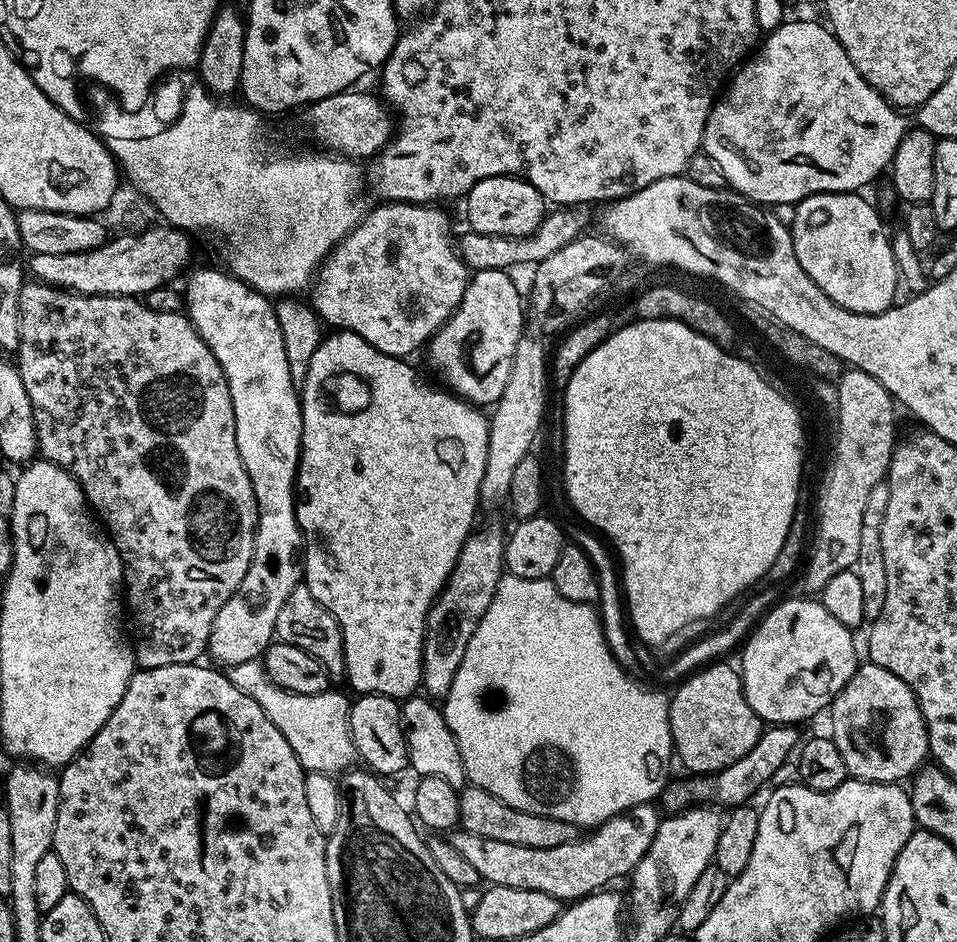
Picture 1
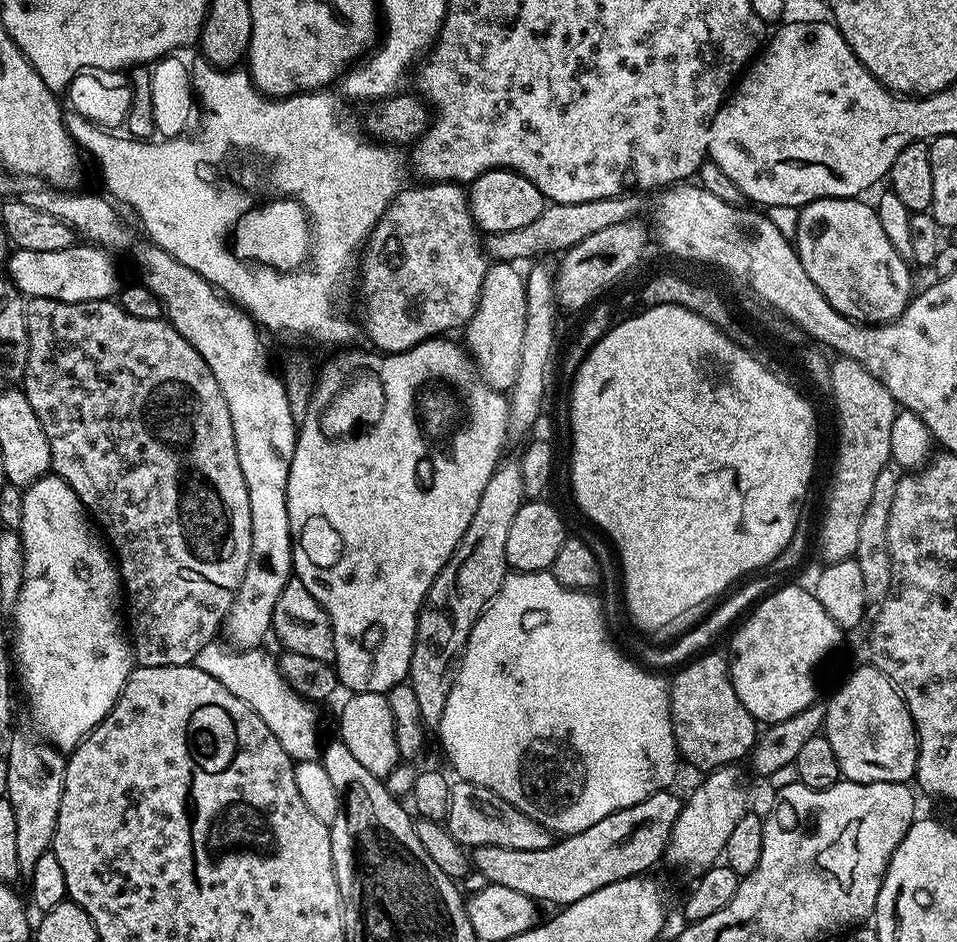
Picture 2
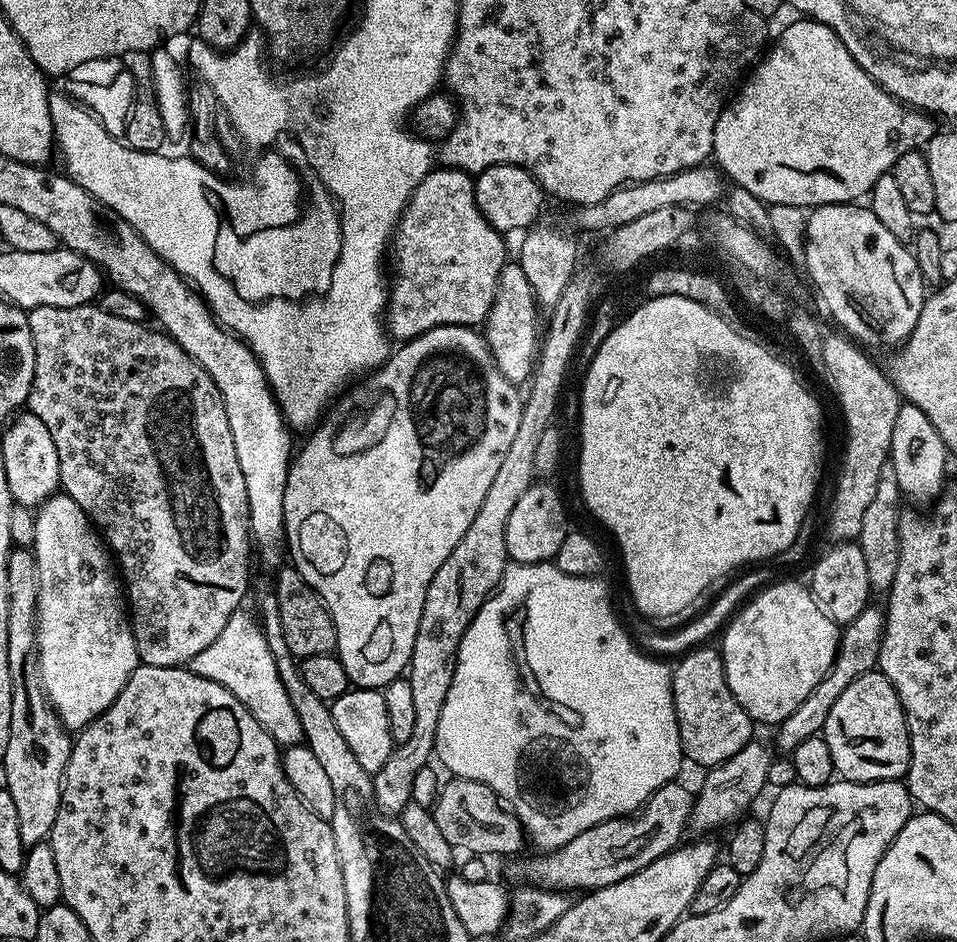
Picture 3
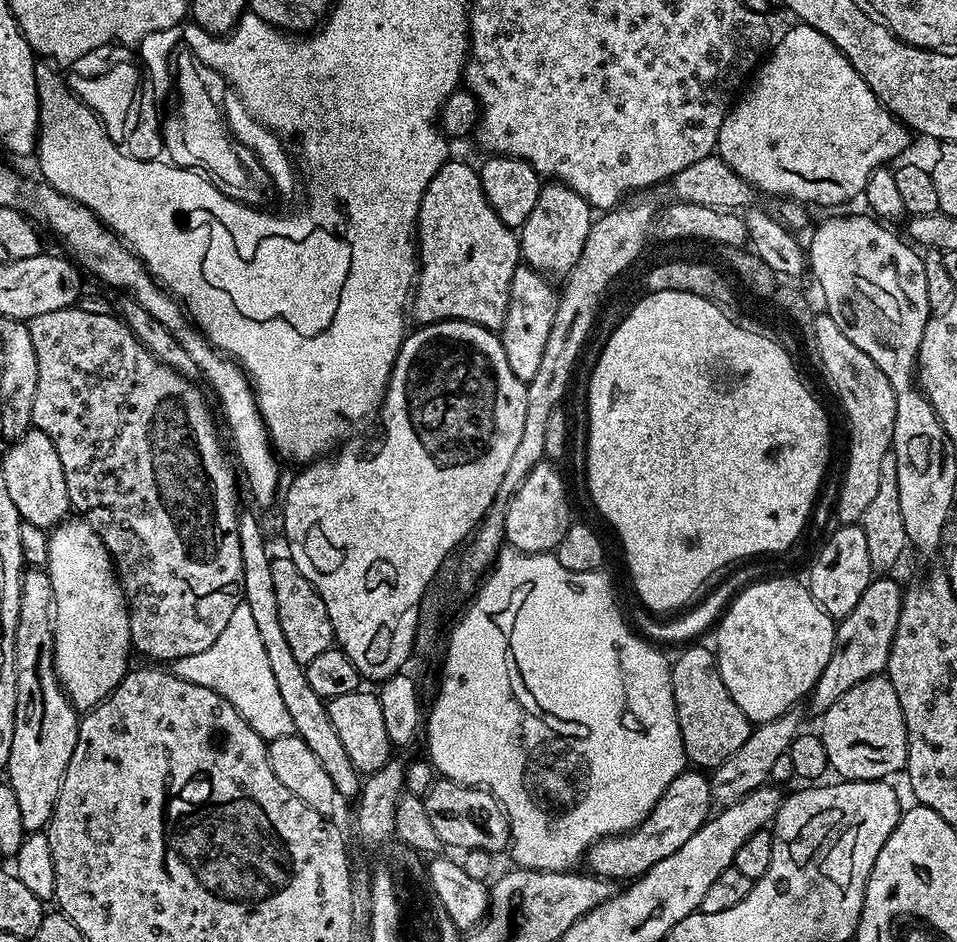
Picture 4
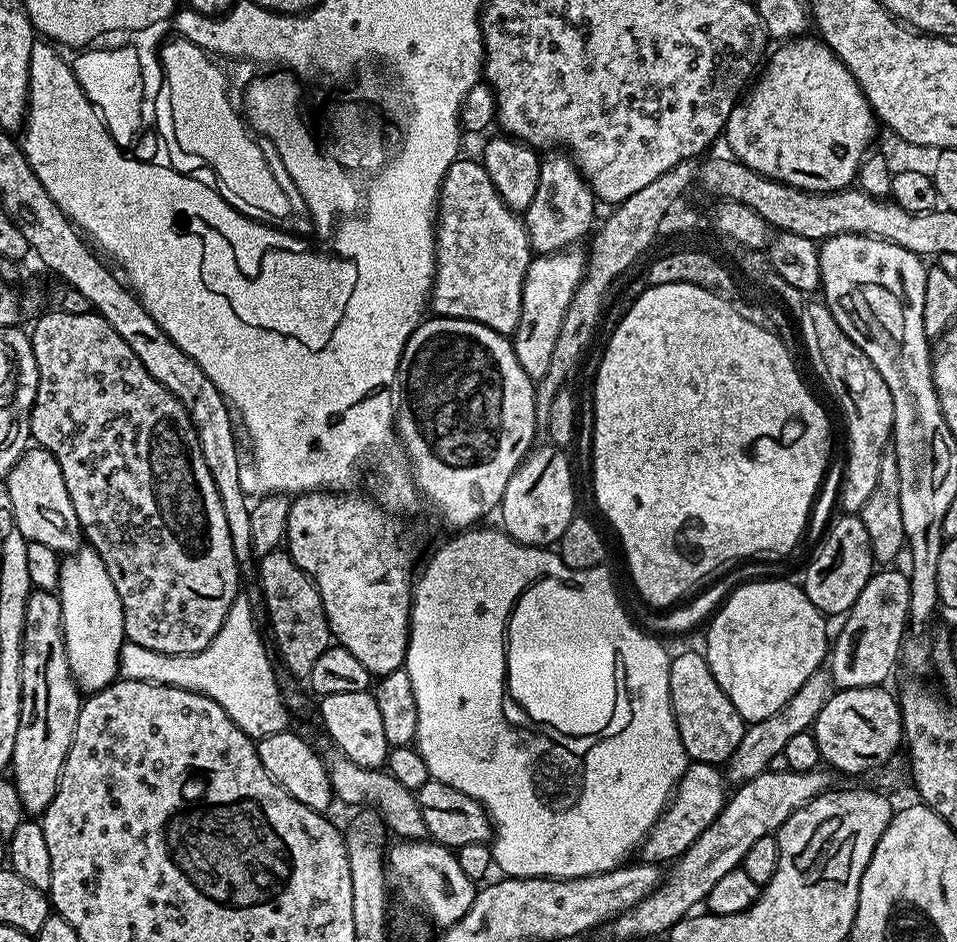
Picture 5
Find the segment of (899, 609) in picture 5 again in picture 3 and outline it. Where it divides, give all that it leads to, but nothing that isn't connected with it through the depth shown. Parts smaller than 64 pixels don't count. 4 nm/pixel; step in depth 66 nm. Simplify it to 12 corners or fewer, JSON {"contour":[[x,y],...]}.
{"contour":[[883,607],[843,625],[836,657],[810,698],[775,729],[790,754],[821,735],[854,678],[877,667]]}

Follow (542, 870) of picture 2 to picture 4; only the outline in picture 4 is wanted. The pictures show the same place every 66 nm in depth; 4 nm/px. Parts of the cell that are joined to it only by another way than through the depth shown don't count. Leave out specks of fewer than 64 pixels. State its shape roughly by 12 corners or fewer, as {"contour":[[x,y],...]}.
{"contour":[[682,771],[638,827],[604,836],[587,871],[631,882],[710,819],[711,779]]}

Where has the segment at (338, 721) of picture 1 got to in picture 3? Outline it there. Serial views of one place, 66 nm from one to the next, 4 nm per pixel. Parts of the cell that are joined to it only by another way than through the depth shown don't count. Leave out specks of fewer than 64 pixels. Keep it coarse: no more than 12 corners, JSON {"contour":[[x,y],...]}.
{"contour":[[242,606],[190,670],[281,746],[304,739],[257,619]]}

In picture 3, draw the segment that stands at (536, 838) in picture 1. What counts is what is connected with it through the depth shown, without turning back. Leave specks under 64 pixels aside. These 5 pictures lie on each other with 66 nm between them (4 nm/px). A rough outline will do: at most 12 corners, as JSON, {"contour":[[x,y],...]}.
{"contour":[[451,777],[432,807],[454,850],[512,858],[515,813],[484,783]]}

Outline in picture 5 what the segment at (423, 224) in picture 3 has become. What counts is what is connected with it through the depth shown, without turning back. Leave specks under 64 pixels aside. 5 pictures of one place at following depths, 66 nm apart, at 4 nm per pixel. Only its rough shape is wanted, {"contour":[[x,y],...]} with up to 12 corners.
{"contour":[[479,159],[446,170],[436,316],[511,337],[534,255]]}

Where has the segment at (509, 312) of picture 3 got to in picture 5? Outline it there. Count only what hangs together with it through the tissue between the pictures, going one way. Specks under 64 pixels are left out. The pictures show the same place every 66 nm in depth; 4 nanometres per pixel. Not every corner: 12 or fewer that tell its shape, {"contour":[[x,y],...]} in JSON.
{"contour":[[573,246],[536,254],[511,342],[534,382],[546,378],[562,318],[584,277]]}

